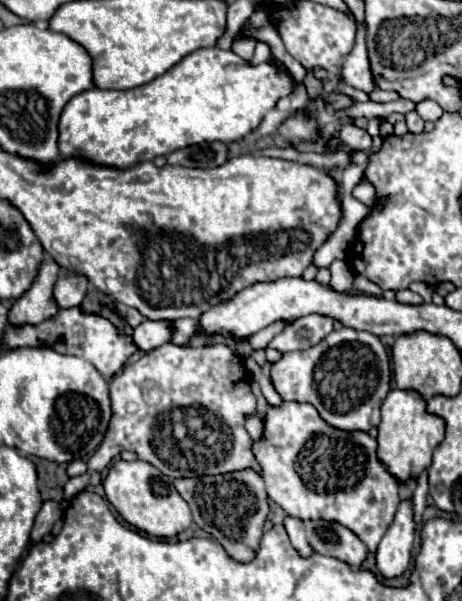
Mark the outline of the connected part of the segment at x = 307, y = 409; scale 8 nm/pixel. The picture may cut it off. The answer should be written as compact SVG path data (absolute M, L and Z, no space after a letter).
M284 402L280 408L268 408L268 414L266 414L266 422L264 422L264 436L262 440L254 442L254 456L258 458L260 466L264 468L264 484L266 484L266 492L268 496L278 504L282 506L290 516L298 516L300 520L328 520L328 522L338 522L346 528L350 528L366 546L370 552L374 552L382 540L382 536L386 534L388 526L392 524L394 520L394 514L396 514L396 508L400 504L400 498L398 498L398 482L388 474L388 470L378 462L376 458L376 440L370 438L366 432L344 432L344 430L334 430L332 426L326 426L326 422L322 422L320 414L314 410L314 406L310 404L298 404L298 402Z

